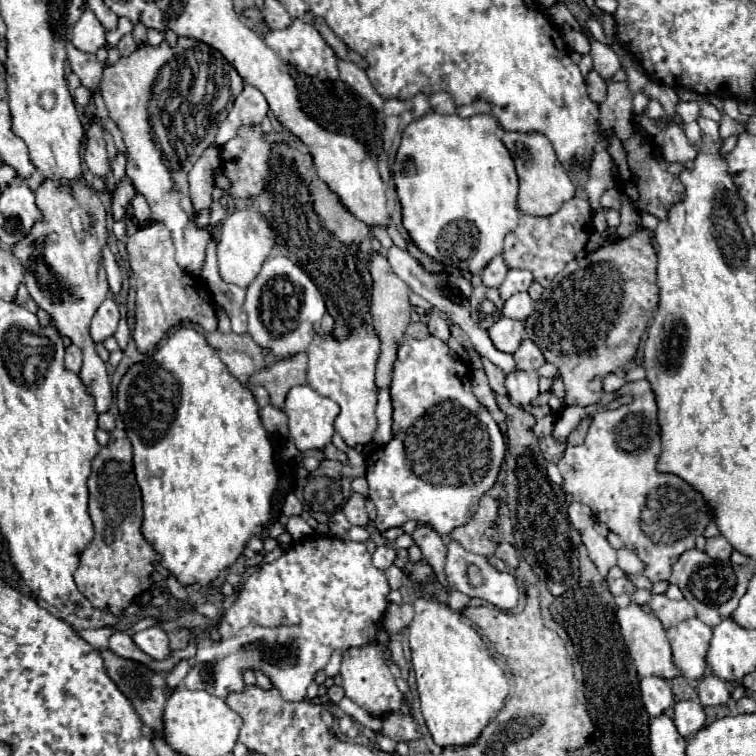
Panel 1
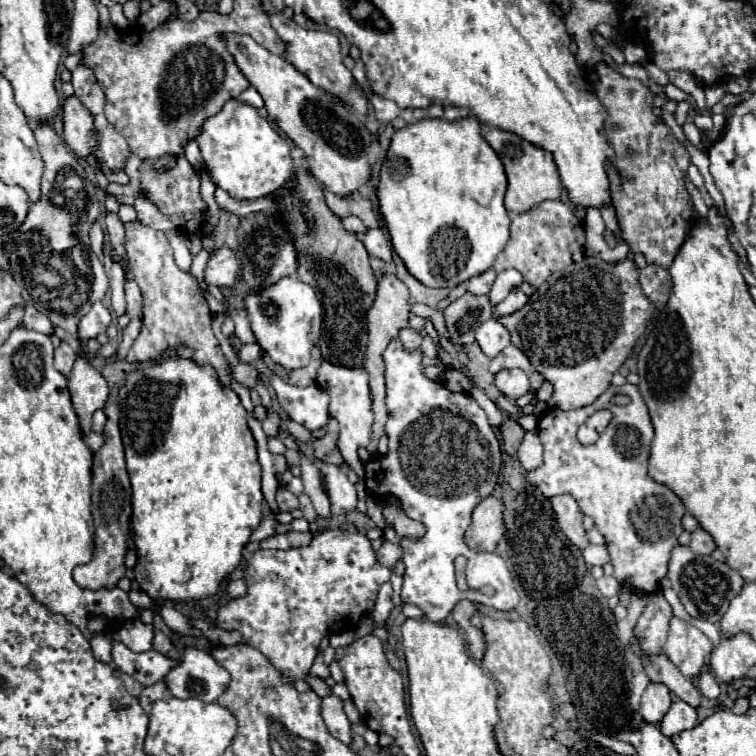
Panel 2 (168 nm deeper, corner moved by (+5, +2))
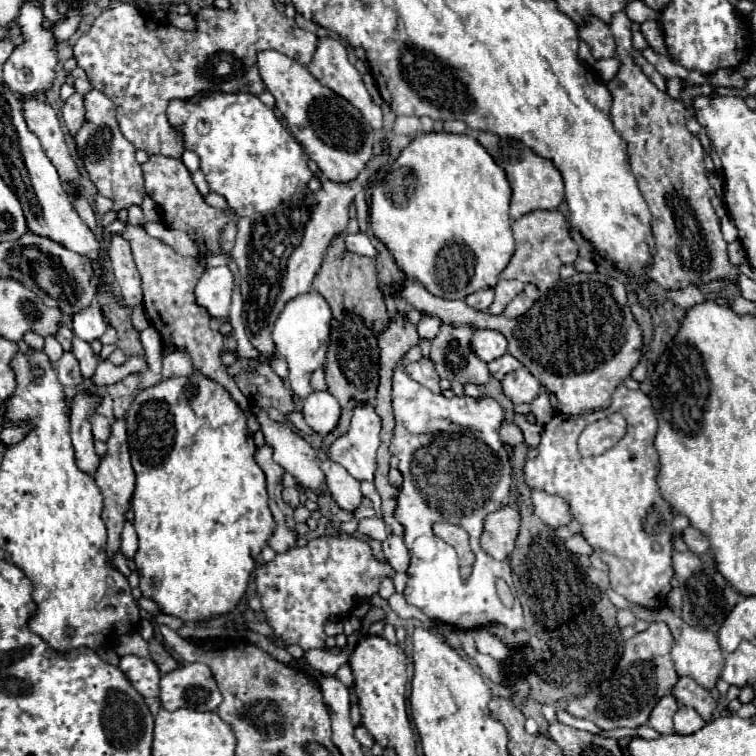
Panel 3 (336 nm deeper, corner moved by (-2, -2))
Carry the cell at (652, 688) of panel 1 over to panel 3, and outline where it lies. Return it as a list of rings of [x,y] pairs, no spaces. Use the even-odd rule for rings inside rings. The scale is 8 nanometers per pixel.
[[[665,696],[659,700],[659,704],[653,708],[651,718],[647,722],[647,726],[651,726],[653,730],[657,730],[659,734],[673,734],[673,714],[677,712],[679,704],[673,696]]]

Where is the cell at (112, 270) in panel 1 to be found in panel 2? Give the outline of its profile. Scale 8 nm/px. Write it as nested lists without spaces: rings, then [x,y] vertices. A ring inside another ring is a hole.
[[[94,222],[90,228],[90,246],[92,246],[94,254],[104,262],[104,250],[102,250],[104,248],[104,232],[98,222]]]

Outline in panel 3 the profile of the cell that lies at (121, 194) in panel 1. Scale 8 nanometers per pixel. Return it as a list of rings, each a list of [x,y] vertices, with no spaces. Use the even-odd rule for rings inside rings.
[[[115,236],[109,248],[111,268],[115,274],[117,284],[121,286],[121,294],[127,308],[139,306],[143,302],[141,294],[141,278],[135,268],[135,262],[131,258],[131,248],[127,246],[127,240],[123,236]]]

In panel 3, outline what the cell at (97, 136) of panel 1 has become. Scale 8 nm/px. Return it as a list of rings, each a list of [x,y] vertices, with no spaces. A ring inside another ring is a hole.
[[[75,92],[63,106],[63,120],[65,126],[71,134],[75,134],[83,122],[85,122],[85,106],[83,106],[83,96],[79,92]]]

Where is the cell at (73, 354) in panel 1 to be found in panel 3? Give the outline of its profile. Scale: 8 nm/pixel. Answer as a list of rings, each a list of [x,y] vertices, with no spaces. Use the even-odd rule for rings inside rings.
[[[65,352],[57,362],[55,362],[55,370],[57,370],[57,378],[59,382],[67,388],[73,390],[83,378],[79,372],[79,362],[75,360],[75,356],[71,352]]]

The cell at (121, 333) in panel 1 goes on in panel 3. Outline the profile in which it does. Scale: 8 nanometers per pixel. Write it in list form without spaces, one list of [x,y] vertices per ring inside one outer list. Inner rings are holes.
[[[135,306],[131,310],[131,322],[133,322],[133,328],[137,332],[145,330],[149,326],[149,318],[147,318],[147,310],[143,310],[143,306]]]

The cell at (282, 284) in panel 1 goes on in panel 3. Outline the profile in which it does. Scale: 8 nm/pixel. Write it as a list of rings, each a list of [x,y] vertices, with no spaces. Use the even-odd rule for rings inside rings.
[[[309,292],[287,302],[285,310],[281,312],[273,328],[273,342],[277,346],[277,352],[287,358],[289,386],[297,398],[307,398],[313,392],[311,374],[313,370],[325,364],[329,330],[331,330],[331,310],[319,292]]]

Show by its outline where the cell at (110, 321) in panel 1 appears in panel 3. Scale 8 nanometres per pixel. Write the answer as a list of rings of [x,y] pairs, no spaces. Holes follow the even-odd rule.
[[[93,304],[87,310],[81,310],[79,314],[75,314],[75,318],[71,322],[71,330],[75,336],[79,336],[85,342],[93,342],[93,340],[101,338],[103,332],[107,330],[107,324],[103,322],[99,306]]]

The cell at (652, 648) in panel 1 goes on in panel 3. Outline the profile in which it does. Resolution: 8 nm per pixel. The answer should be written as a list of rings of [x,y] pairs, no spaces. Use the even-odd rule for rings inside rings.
[[[679,678],[677,686],[673,688],[673,696],[683,704],[683,706],[689,706],[689,708],[695,708],[701,718],[705,722],[709,722],[713,718],[713,712],[717,708],[717,702],[715,698],[711,696],[709,690],[701,688],[693,678]]]

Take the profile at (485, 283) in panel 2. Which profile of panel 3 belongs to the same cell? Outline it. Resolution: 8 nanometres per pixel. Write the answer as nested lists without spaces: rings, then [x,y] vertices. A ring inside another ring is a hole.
[[[485,288],[485,290],[479,290],[475,294],[469,294],[465,298],[465,302],[471,306],[471,308],[477,308],[481,312],[487,312],[491,302],[493,302],[493,290],[491,288]]]

